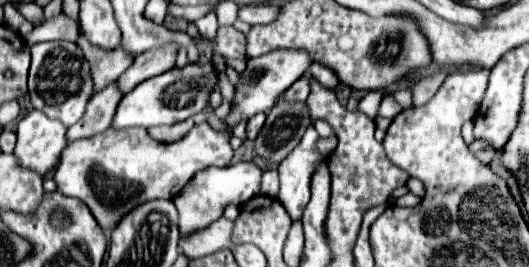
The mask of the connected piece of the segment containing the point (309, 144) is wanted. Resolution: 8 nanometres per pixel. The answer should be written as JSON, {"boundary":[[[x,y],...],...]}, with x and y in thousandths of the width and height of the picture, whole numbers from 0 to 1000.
{"boundary":[[[584,472],[565,547],[524,629],[531,674],[527,757],[554,824],[569,816],[588,734],[588,659],[599,637],[599,614],[614,599],[599,562],[599,532],[603,502]]]}

